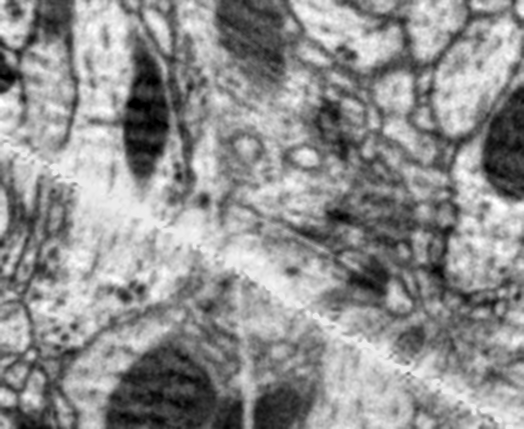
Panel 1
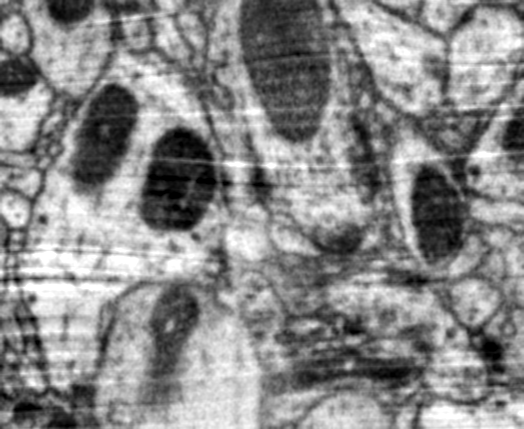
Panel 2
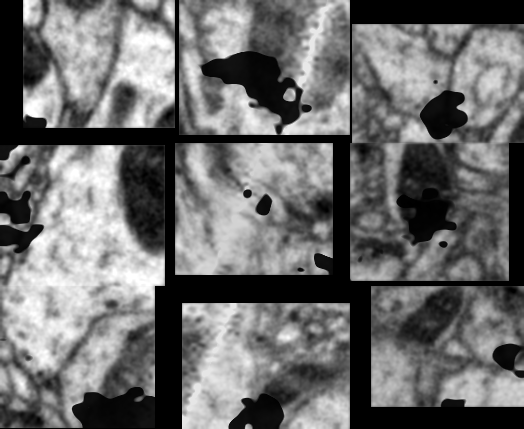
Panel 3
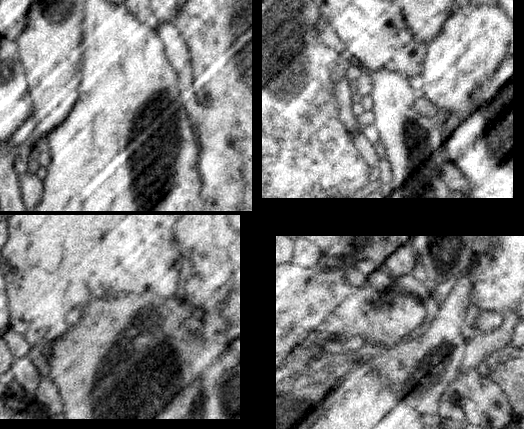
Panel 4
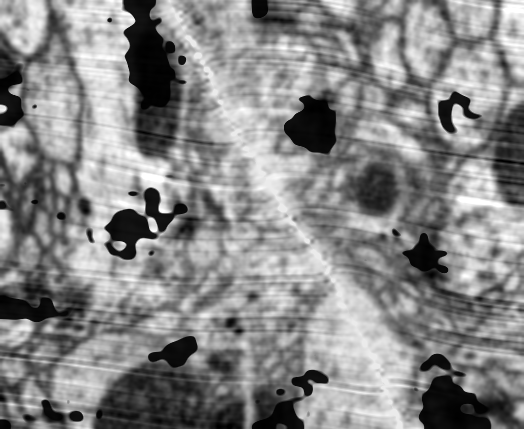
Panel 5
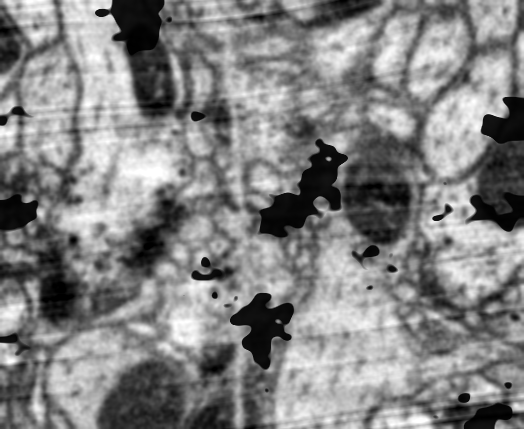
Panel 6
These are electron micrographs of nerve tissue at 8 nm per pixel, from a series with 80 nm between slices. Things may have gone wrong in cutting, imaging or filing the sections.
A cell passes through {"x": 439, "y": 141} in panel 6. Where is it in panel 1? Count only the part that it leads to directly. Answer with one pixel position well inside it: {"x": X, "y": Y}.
{"x": 471, "y": 76}

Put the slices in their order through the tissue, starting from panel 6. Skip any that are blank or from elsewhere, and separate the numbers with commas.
6, 5, 1, 4, 3, 2

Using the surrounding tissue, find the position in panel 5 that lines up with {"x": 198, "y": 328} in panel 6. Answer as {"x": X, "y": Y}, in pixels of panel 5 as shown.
{"x": 202, "y": 343}

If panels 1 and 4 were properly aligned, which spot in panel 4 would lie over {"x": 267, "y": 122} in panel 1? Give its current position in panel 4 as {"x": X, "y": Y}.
{"x": 270, "y": 104}

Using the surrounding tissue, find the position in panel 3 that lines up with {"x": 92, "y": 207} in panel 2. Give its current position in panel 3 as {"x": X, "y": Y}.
{"x": 83, "y": 236}

